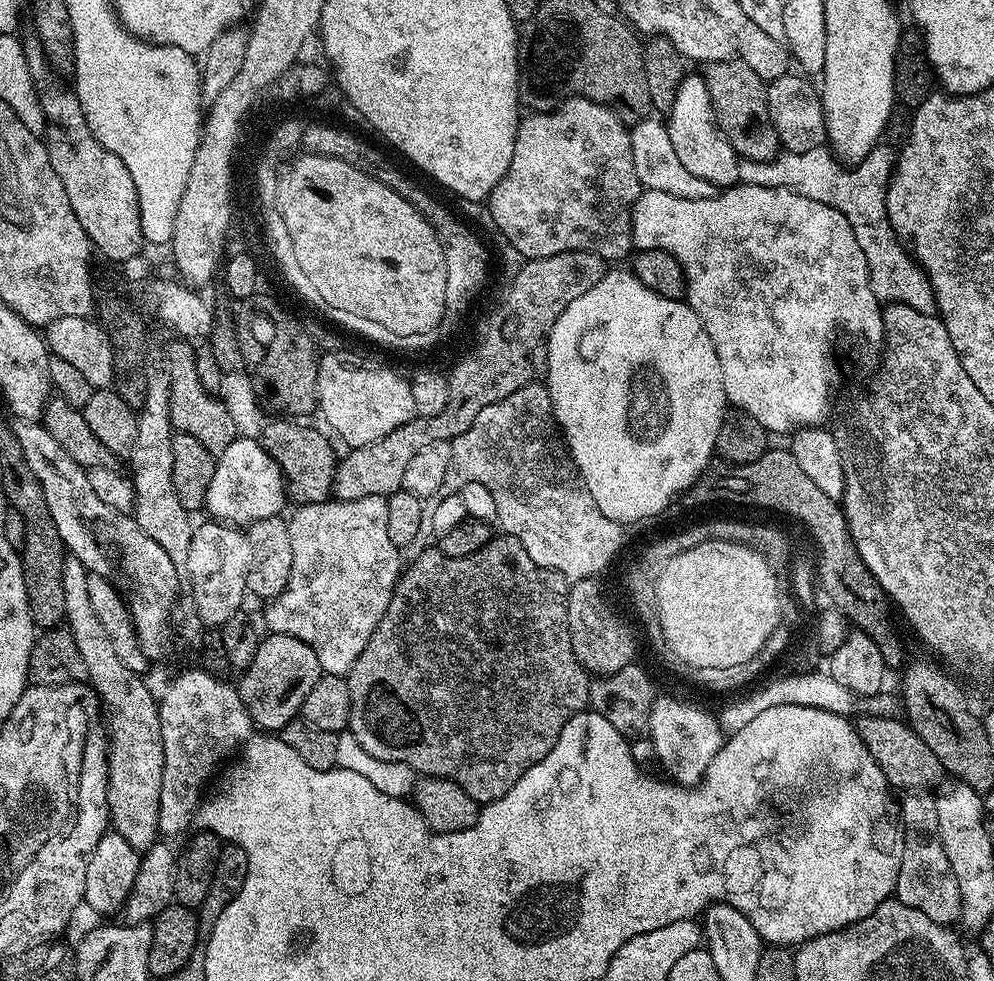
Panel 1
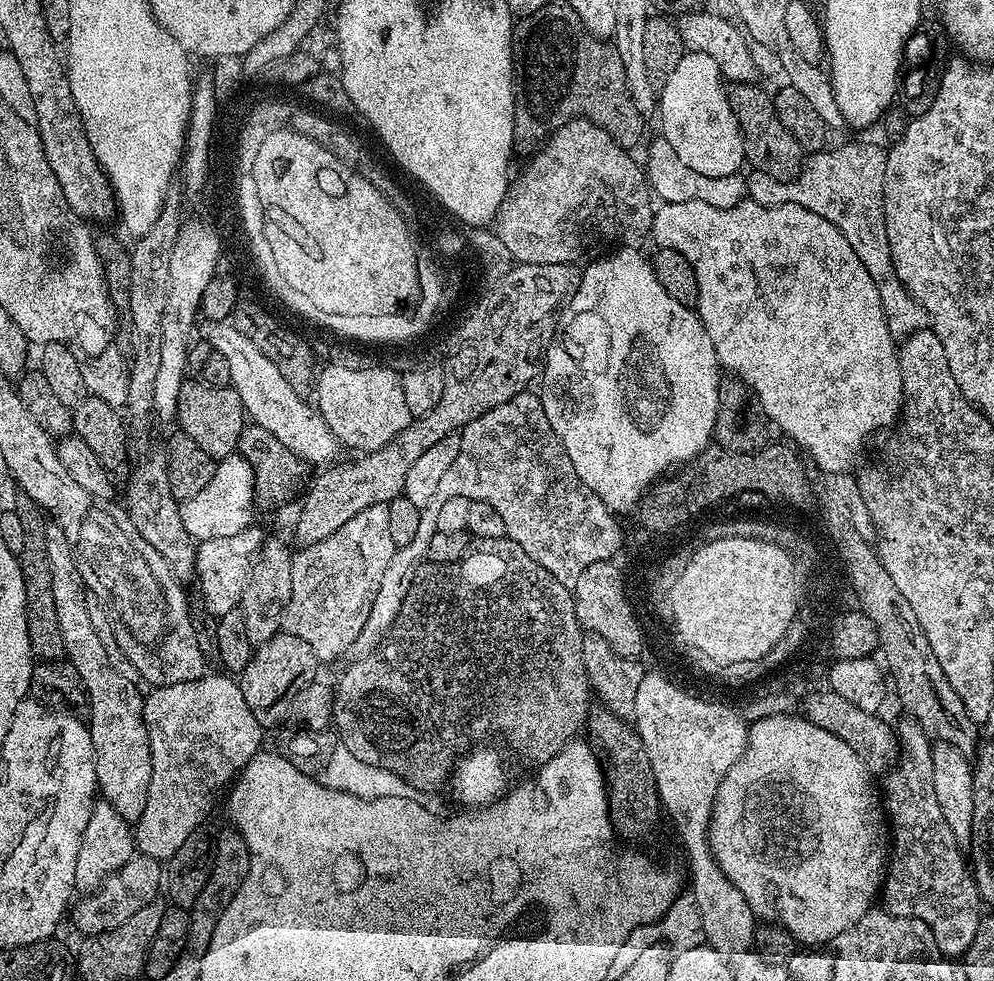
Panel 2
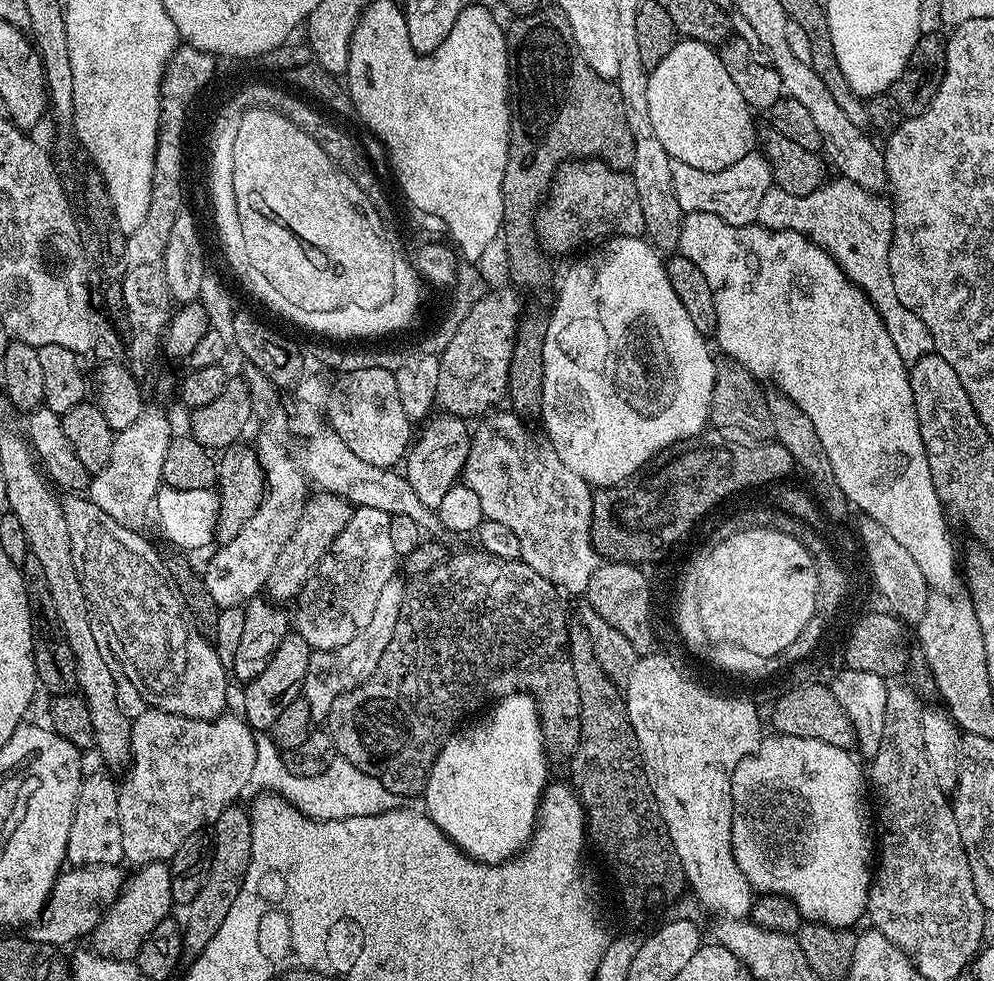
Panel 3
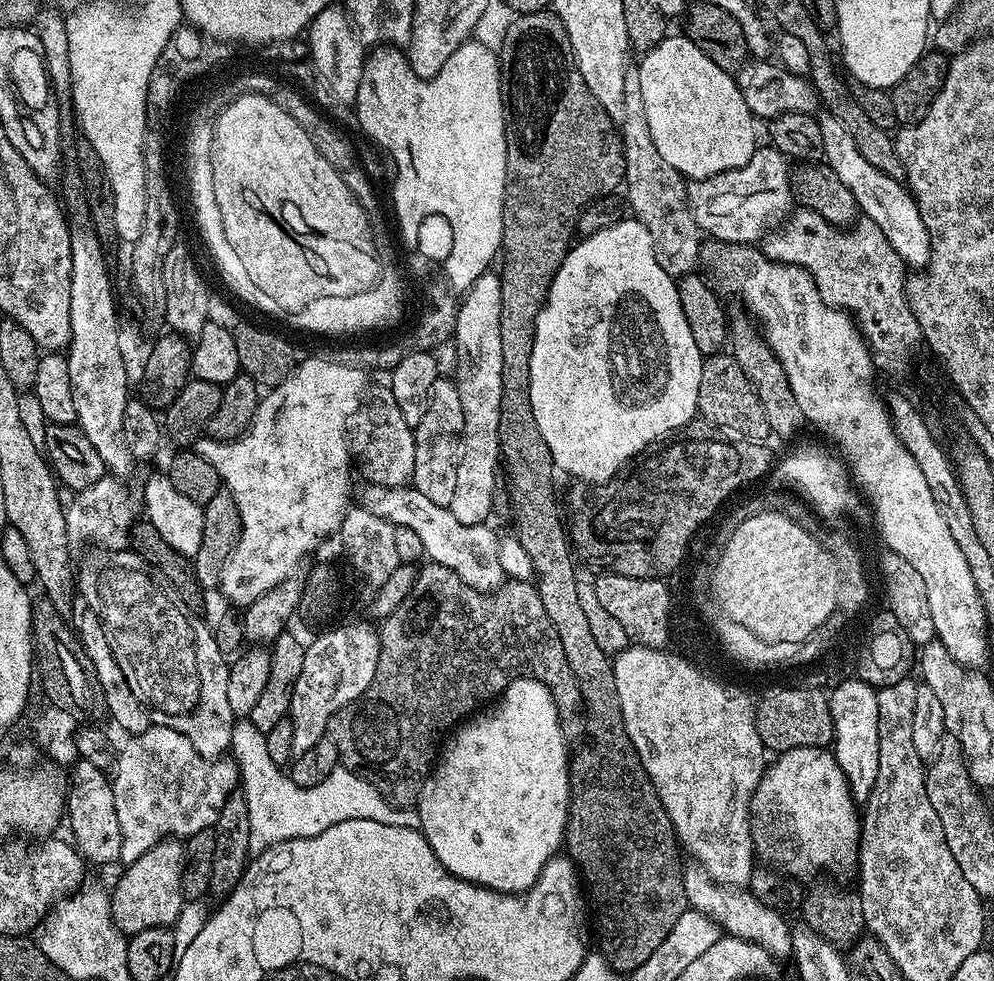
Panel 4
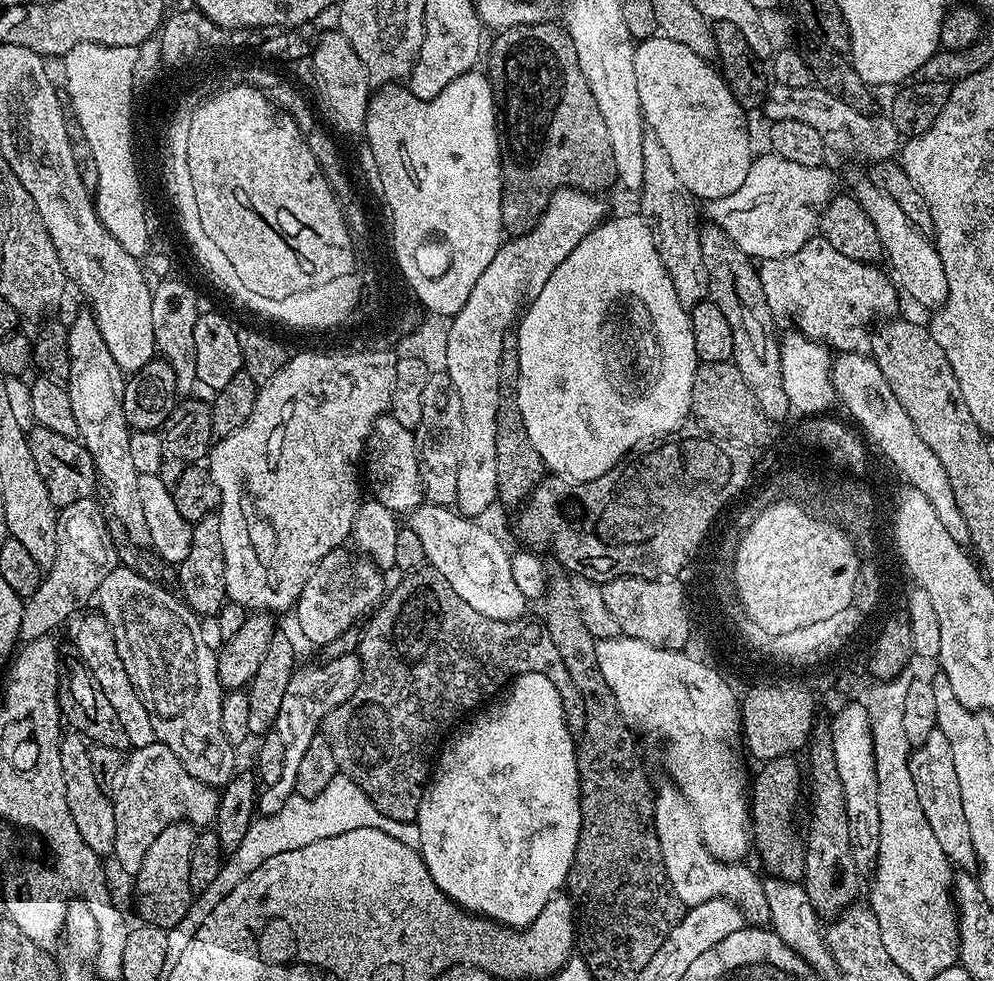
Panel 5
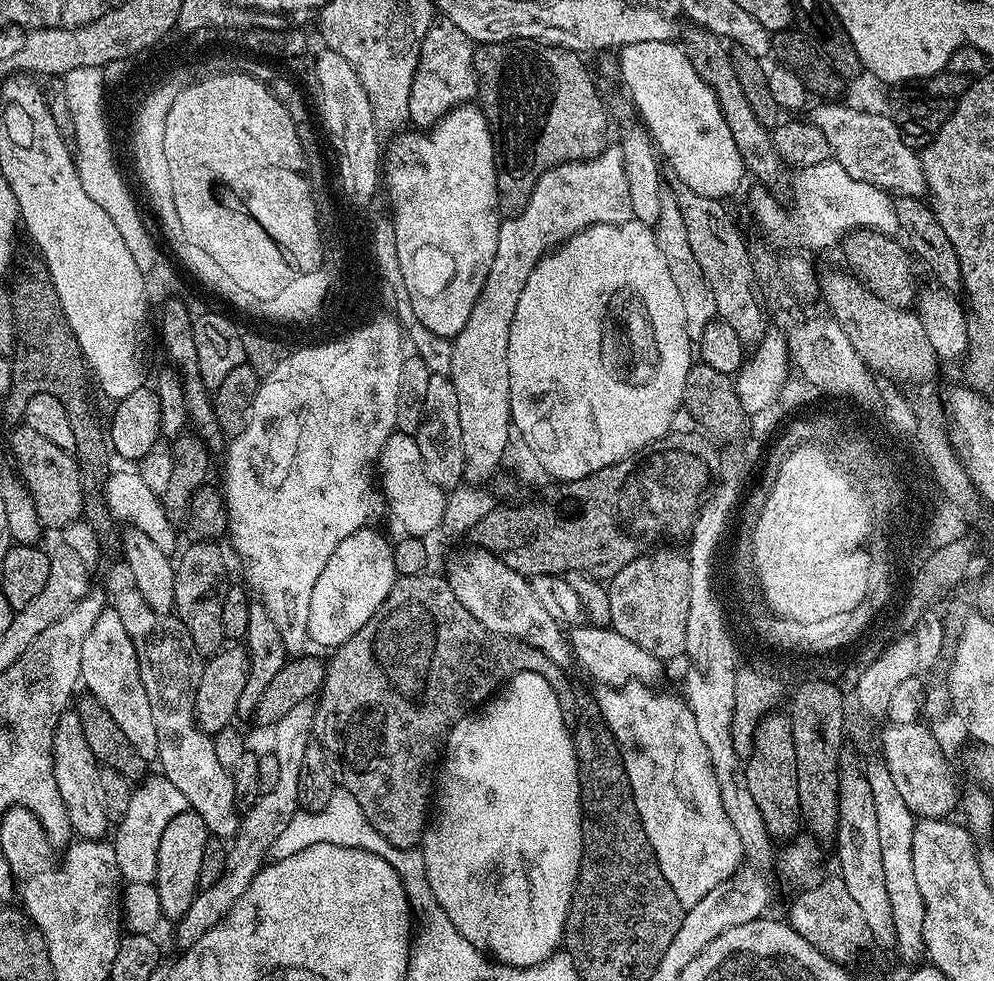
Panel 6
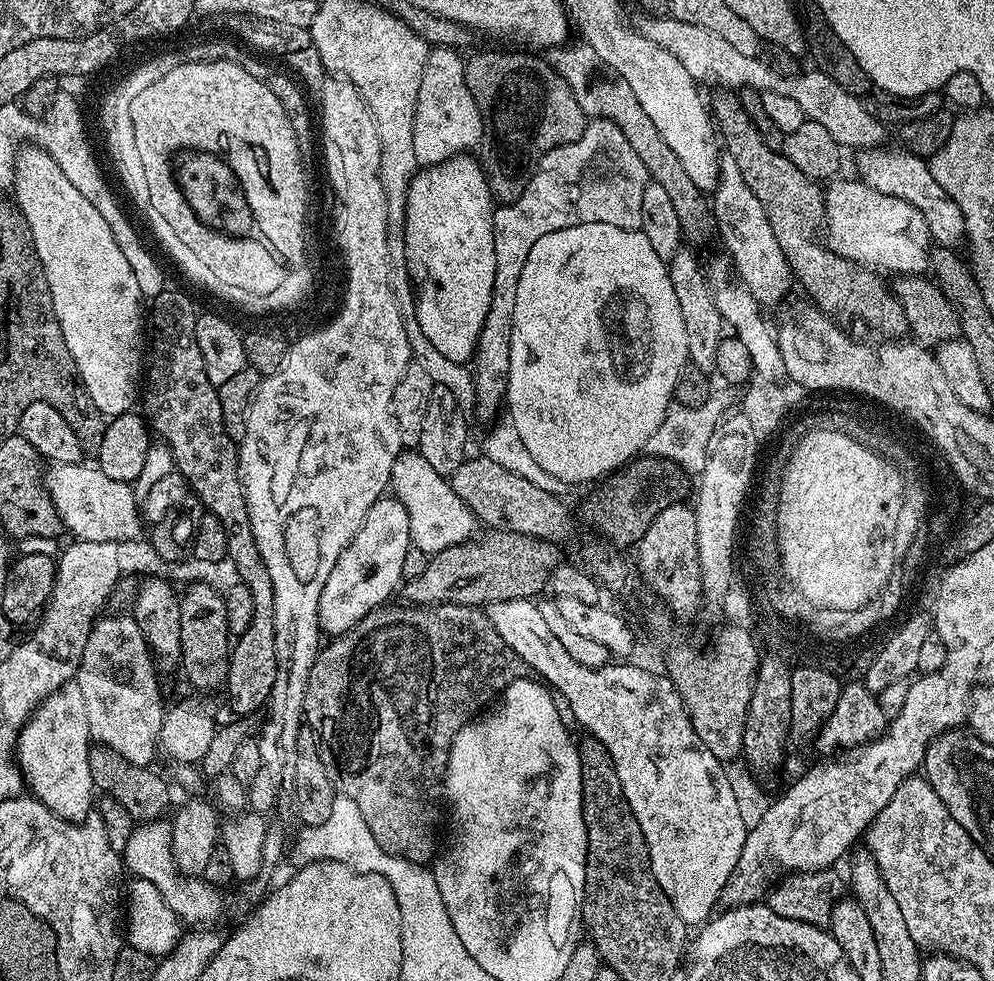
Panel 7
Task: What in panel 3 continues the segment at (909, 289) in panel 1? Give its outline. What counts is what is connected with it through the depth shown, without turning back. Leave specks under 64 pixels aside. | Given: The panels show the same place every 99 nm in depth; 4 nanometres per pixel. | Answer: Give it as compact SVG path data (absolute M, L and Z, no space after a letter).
M843 178L829 179L814 194L799 196L798 194L786 194L786 190L772 187L762 194L762 203L758 206L758 214L755 223L761 224L764 228L769 228L771 232L797 232L807 236L820 248L825 248L830 256L840 263L840 269L848 275L848 279L853 284L862 288L868 296L868 300L878 310L880 317L884 319L886 330L898 348L898 354L902 354L904 363L911 366L923 356L933 355L932 339L930 330L902 302L898 302L898 294L894 294L894 278L890 278L890 246L892 245L892 213L893 209L887 203L884 204L879 199L879 195L868 192L862 186Z

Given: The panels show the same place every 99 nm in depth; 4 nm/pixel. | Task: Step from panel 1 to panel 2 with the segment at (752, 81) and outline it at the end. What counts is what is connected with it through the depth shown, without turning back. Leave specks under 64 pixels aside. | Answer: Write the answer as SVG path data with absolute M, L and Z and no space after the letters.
M756 82L733 83L728 94L728 101L742 130L745 161L752 164L755 171L770 174L770 178L792 180L804 166L804 147L796 141L794 134L790 134L790 130L786 130L786 126L782 126L773 97L767 96L758 85Z

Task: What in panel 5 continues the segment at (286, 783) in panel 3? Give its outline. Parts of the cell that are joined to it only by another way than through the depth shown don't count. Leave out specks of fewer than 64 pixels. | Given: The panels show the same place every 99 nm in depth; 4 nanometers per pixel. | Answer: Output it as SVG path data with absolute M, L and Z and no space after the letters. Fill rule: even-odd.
M338 774L312 800L302 800L293 798L288 800L276 812L265 815L263 818L253 820L250 830L246 830L246 838L242 838L242 846L238 846L235 853L229 855L224 861L222 870L214 882L210 882L208 887L208 896L216 900L220 892L234 890L238 882L250 875L266 858L274 858L274 854L286 854L286 850L298 850L302 846L310 846L322 838L334 838L338 834L346 834L346 830L358 830L359 828L377 828L382 830L390 838L398 838L406 846L419 849L420 835L418 826L411 820L395 820L386 818L374 802L349 776ZM264 819L264 820L263 820Z

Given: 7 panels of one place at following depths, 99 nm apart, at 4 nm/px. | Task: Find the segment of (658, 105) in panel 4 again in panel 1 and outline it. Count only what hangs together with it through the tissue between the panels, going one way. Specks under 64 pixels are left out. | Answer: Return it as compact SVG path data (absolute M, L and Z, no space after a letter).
M685 75L678 86L674 106L666 114L666 123L670 142L674 142L678 159L681 160L682 166L686 166L686 170L690 170L690 174L694 174L694 178L702 178L720 190L730 188L739 181L738 166L741 159L724 137L724 131L716 125L716 112L712 108L703 75Z

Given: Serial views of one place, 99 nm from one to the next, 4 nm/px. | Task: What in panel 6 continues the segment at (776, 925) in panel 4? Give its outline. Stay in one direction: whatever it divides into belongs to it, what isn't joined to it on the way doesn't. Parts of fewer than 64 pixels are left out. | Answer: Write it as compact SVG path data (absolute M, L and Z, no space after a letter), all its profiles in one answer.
M629 682L619 686L600 686L597 687L596 704L600 707L597 708L599 716L604 719L606 726L614 734L614 738L620 747L620 757L626 766L626 774L630 778L630 790L634 794L634 802L638 806L638 814L642 818L642 826L646 830L646 838L650 838L650 846L658 858L658 866L662 866L662 874L666 878L666 882L670 882L670 890L674 890L674 894L678 894L678 902L682 902L685 909L690 909L700 901L700 897L710 894L710 890L714 890L714 886L718 886L718 882L722 882L734 875L741 867L745 855L742 850L742 842L738 838L738 830L734 830L734 822L730 822L730 818L726 814L726 806L722 806L722 798L720 797L718 782L710 762L710 754L706 750L706 742L702 742L702 737L698 734L698 722L694 722L694 714L690 710L688 701L684 699L683 695L676 693L675 696L672 692L659 692L658 689L652 687L656 686L648 682Z

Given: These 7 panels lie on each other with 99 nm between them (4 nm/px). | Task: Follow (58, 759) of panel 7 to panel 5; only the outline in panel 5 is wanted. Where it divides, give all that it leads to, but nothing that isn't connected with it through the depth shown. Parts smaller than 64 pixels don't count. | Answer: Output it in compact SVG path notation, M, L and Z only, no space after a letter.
M72 730L61 735L60 753L66 782L66 802L70 802L70 814L74 814L74 822L78 825L80 840L86 842L88 850L96 852L101 858L108 858L115 850L113 801L109 793L98 782L98 778L94 778L94 770L90 770L88 749L89 745L79 732Z

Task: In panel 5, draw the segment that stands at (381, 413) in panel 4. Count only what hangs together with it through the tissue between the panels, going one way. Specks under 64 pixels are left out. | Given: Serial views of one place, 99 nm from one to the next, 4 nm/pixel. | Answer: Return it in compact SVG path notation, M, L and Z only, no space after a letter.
M385 414L376 419L370 440L371 443L366 448L366 484L367 487L368 484L372 487L371 495L394 513L413 512L425 499L420 477L420 459L416 453L415 431L402 426L398 418Z

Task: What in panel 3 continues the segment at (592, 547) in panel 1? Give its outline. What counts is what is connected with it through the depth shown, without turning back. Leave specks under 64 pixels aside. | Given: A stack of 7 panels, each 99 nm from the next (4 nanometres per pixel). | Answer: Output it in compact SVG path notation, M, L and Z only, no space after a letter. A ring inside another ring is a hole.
M510 410L487 415L473 431L470 454L464 463L462 482L474 491L485 519L510 528L520 544L520 558L532 570L558 578L571 596L587 593L590 576L597 568L588 546L588 523L593 518L592 486L558 457L547 437L535 434L523 417ZM393 578L382 586L382 594L378 598L378 606L374 609L374 618L366 622L366 626L346 646L338 646L334 650L313 651L310 658L310 666L306 666L306 678L304 679L304 691L302 699L308 703L308 709L313 721L327 721L330 706L342 694L354 690L360 684L374 674L386 646L390 646L390 638L394 638L394 626L398 622L398 614L402 610L404 601L405 581Z

